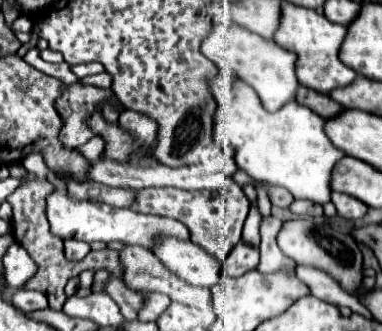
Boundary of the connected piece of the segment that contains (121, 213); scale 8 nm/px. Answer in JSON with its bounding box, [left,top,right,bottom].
[45,187,189,247]

